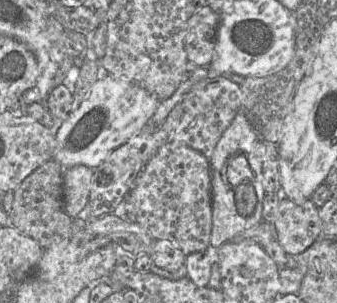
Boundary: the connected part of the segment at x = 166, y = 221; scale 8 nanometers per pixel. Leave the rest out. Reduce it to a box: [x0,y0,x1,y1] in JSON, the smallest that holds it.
[113,143,212,256]

